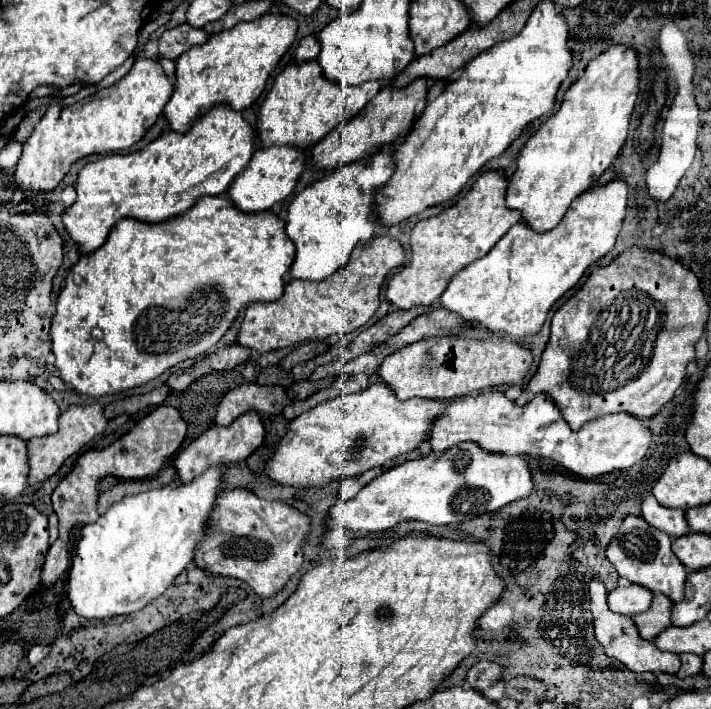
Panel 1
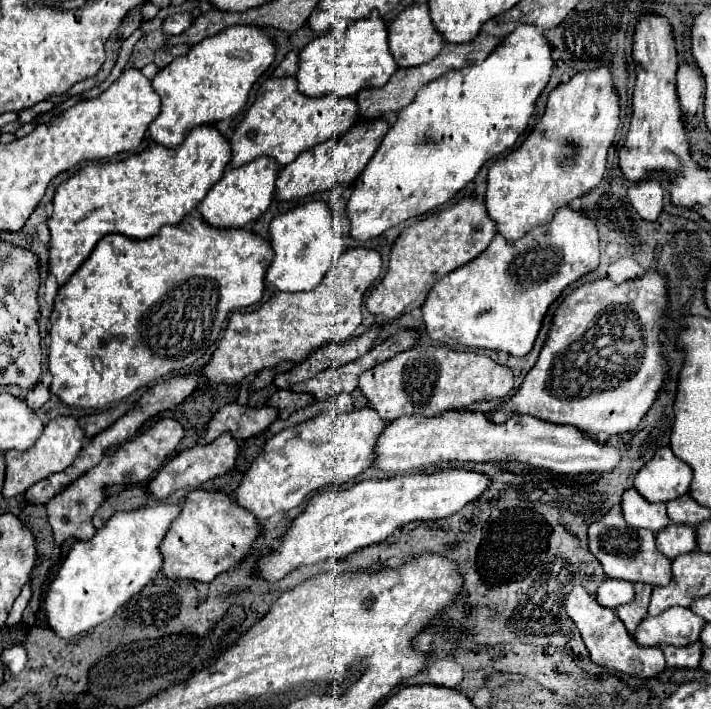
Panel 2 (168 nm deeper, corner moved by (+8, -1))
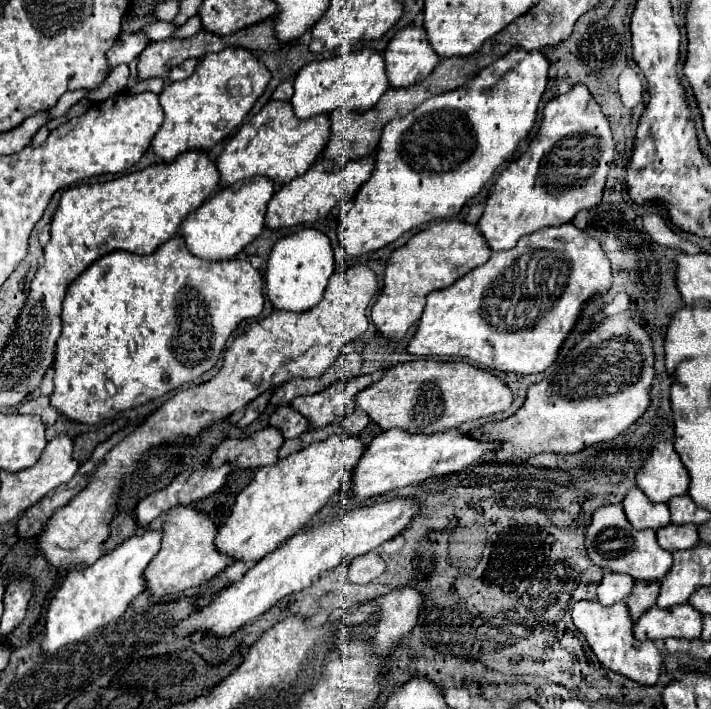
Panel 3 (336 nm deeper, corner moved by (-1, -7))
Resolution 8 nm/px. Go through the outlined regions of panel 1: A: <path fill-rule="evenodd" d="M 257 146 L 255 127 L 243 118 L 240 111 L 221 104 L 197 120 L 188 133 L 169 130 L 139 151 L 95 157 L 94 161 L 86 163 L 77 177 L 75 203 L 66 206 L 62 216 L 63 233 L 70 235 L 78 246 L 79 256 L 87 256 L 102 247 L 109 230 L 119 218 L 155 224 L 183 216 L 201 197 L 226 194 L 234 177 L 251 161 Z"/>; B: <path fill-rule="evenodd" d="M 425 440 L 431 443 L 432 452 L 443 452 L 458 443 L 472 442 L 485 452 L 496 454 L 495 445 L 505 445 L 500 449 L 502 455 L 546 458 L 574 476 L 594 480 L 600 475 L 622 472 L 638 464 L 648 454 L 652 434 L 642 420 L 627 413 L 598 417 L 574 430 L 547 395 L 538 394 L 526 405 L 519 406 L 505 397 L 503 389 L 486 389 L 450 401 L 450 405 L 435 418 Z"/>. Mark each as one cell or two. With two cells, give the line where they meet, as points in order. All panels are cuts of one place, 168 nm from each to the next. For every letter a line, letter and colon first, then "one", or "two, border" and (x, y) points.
A: one
B: one

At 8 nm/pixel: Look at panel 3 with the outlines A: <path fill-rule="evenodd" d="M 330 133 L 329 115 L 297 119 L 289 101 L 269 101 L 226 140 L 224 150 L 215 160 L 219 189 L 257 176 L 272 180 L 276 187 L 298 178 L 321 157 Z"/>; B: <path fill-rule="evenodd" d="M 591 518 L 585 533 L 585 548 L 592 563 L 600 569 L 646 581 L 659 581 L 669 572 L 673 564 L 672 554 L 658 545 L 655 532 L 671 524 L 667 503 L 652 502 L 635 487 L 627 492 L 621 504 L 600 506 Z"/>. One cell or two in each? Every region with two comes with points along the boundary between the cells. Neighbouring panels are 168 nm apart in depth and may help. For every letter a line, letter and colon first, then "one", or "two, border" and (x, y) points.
A: one
B: two, border (621, 504), (620, 507), (625, 517), (634, 527), (650, 527), (655, 530)

